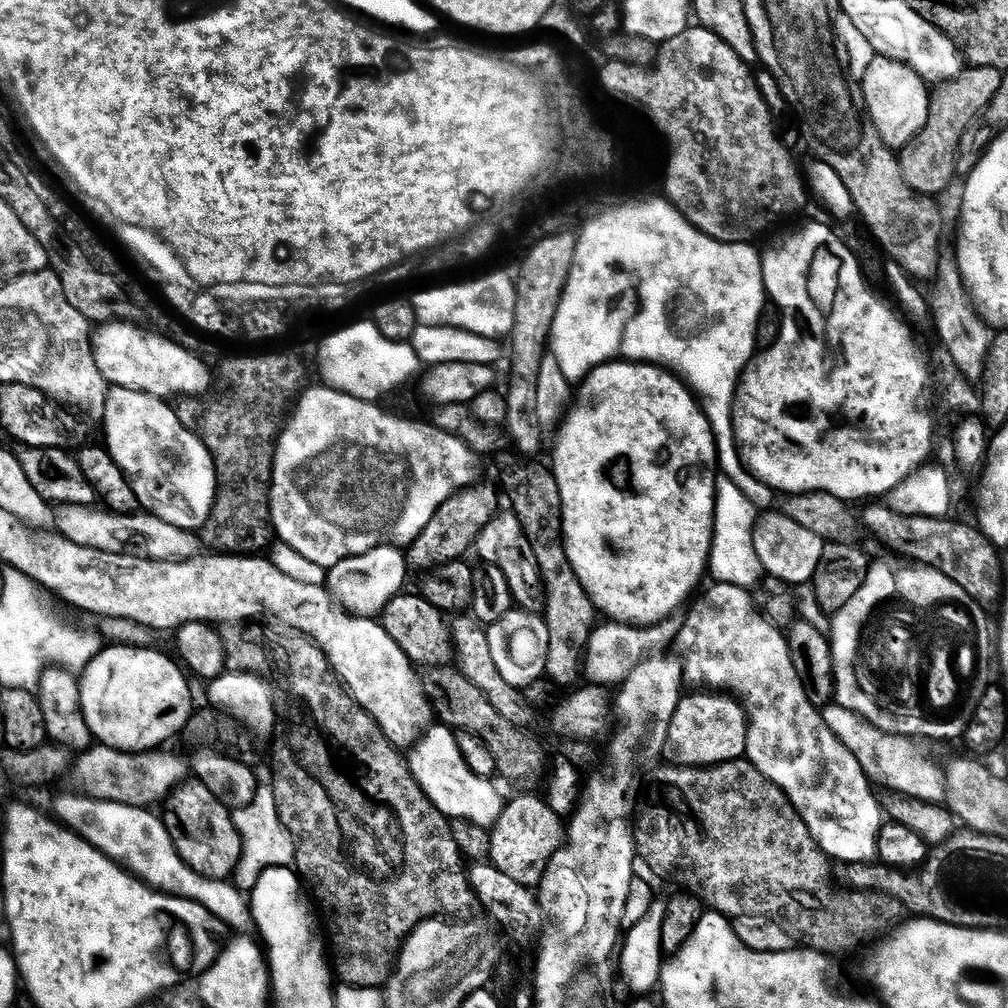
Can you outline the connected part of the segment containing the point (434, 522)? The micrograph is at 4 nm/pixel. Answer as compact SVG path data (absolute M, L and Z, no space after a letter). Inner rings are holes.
M475 488L465 489L449 499L413 539L415 542L412 548L406 552L407 562L413 571L428 572L453 560L461 559L466 555L464 553L478 532L478 524L491 523L494 516L492 510L498 506L498 494L492 488Z

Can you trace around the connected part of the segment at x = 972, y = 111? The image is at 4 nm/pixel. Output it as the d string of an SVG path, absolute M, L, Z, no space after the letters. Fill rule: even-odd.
M968 66L935 91L926 126L922 126L920 133L898 152L901 176L910 190L936 198L939 192L951 186L952 180L957 179L956 155L960 153L962 134L977 123L984 107L992 101L994 94L998 94L998 86L1002 86L1004 75L993 68Z

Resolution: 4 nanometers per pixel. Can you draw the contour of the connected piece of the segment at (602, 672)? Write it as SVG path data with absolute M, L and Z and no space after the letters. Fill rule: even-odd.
M679 608L671 612L664 620L656 625L638 627L627 625L623 622L604 622L604 625L597 625L586 642L585 659L582 665L583 673L587 680L596 686L620 685L625 681L627 674L639 665L648 655L653 652L660 652L660 649L670 645L687 627L687 611ZM606 667L614 670L612 672Z

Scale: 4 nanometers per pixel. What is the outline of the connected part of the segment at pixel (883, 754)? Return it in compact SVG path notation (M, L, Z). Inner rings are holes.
M837 702L823 705L822 715L824 722L833 732L838 742L846 746L850 754L862 766L862 770L873 785L885 784L888 790L902 796L929 802L938 802L943 799L943 777L941 769L936 768L930 761L924 760L912 746L913 741L900 734L891 736L880 728L875 728L872 720L864 720L859 711L844 709Z

